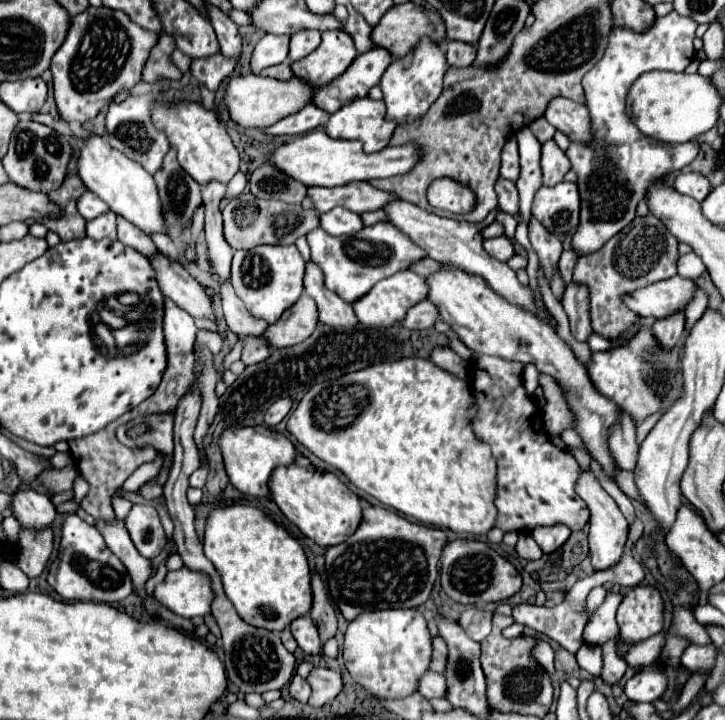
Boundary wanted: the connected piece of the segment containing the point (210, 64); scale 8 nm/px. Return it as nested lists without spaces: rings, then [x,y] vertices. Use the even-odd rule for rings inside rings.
[[[217,53],[217,57],[207,57],[205,61],[191,63],[191,77],[197,81],[197,87],[207,87],[209,91],[217,91],[225,77],[229,77],[235,69],[235,61],[229,61]]]

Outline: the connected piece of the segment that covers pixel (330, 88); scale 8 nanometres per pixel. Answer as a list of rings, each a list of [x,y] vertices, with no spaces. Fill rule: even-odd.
[[[375,47],[369,53],[359,55],[357,61],[353,61],[349,67],[349,73],[343,73],[337,77],[337,81],[331,81],[329,85],[315,91],[313,103],[327,113],[335,113],[343,105],[367,97],[371,87],[379,85],[381,75],[391,65],[391,61],[393,55],[383,47]]]

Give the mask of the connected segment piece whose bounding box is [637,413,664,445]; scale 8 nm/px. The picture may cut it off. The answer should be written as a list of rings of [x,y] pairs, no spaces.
[[[655,413],[649,417],[647,417],[637,428],[637,443],[640,445],[651,429],[655,426],[658,420],[664,413]]]

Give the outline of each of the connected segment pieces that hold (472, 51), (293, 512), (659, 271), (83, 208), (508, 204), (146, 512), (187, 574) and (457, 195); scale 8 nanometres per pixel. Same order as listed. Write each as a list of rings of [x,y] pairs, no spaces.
[[[449,41],[447,43],[447,63],[449,67],[469,67],[477,57],[477,47],[465,45],[461,41]]]
[[[297,465],[279,467],[273,471],[269,481],[271,497],[285,513],[289,521],[293,521],[303,535],[313,539],[317,545],[333,547],[347,541],[357,527],[361,525],[361,499],[353,493],[345,483],[341,483],[333,473],[319,469],[305,469]]]
[[[651,213],[645,217],[635,217],[599,251],[579,257],[573,271],[573,281],[589,287],[589,317],[593,331],[609,341],[615,341],[637,325],[639,315],[623,303],[623,297],[641,287],[677,275],[677,259],[677,239]]]
[[[85,191],[81,195],[77,207],[79,207],[79,213],[83,215],[85,221],[91,221],[91,219],[95,219],[95,217],[99,217],[99,215],[109,211],[109,207],[95,193],[91,193],[91,191]]]
[[[499,177],[497,185],[495,185],[495,191],[497,191],[497,197],[499,197],[501,211],[511,213],[513,217],[517,217],[519,215],[519,193],[517,193],[515,183],[509,181],[509,179]]]
[[[133,505],[125,519],[125,527],[137,551],[147,559],[155,559],[167,545],[163,525],[151,505]]]
[[[189,567],[169,571],[165,581],[155,587],[155,597],[181,617],[205,617],[211,613],[211,601],[215,597],[213,579]]]
[[[439,177],[429,185],[427,201],[439,211],[469,213],[475,209],[477,197],[471,189],[467,189],[467,185],[449,177]]]

